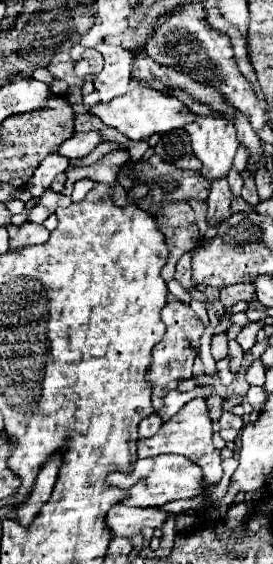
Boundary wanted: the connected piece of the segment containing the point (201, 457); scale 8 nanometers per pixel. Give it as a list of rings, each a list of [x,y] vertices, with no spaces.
[[[194,398],[192,402],[184,404],[178,414],[174,414],[170,420],[162,424],[162,428],[152,438],[140,438],[138,440],[138,458],[148,456],[160,456],[160,454],[182,454],[194,464],[198,464],[204,470],[204,480],[212,486],[220,482],[222,478],[222,460],[220,450],[212,444],[212,420],[208,414],[206,398]]]

